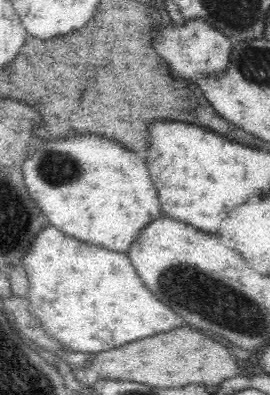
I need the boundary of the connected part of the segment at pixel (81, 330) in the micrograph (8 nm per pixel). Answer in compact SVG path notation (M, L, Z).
M46 226L34 244L34 248L22 260L24 270L32 278L34 286L28 292L31 313L46 328L48 336L75 352L106 352L128 342L136 342L160 332L182 326L182 318L172 312L136 274L127 253L114 252L107 248L80 242L65 235L55 226Z

